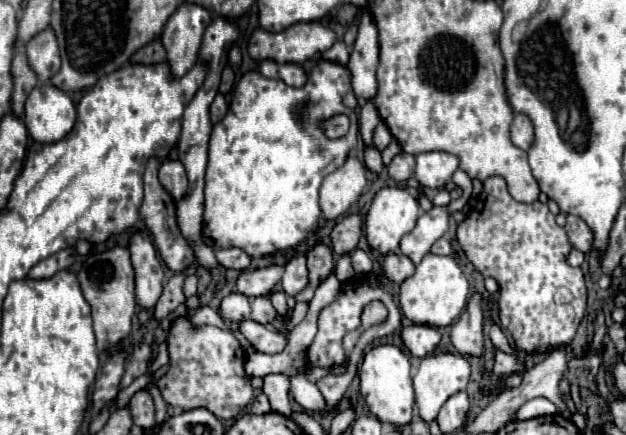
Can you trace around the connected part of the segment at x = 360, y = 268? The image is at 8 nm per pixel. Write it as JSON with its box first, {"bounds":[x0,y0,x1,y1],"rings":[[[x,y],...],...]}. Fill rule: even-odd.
{"bounds":[352,250,372,274],"rings":[[[354,250],[352,260],[354,260],[354,272],[368,274],[372,270],[372,260],[368,258],[368,254],[364,250]]]}

